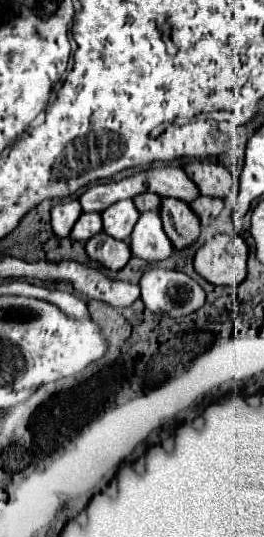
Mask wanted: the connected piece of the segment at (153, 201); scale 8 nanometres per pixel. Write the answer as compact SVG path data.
M145 193L145 195L137 197L137 199L133 199L133 202L137 208L137 211L139 211L139 213L143 213L144 211L149 210L159 210L161 205L161 197L154 193Z

